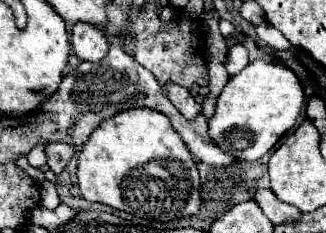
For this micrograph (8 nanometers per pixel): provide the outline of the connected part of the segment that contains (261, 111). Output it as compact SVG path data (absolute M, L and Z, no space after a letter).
M257 59L233 75L217 97L217 111L209 121L209 135L215 145L241 161L261 159L275 143L299 123L305 107L305 89L291 67Z

